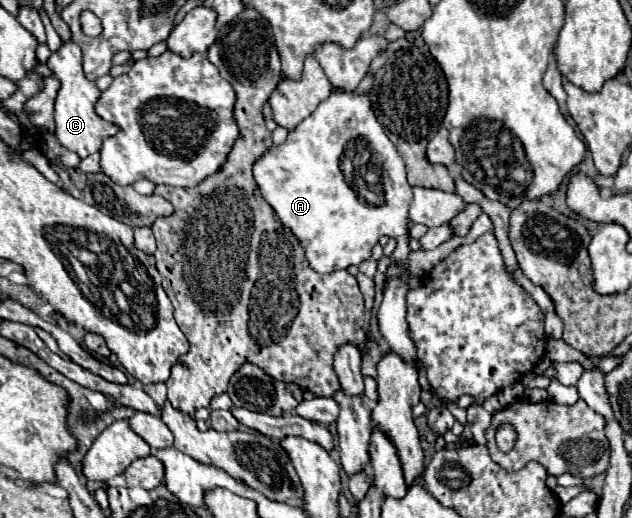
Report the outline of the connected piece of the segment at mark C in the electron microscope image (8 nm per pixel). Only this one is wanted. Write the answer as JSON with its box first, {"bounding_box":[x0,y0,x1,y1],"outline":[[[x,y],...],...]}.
{"bounding_box":[47,41,119,159],"outline":[[[65,41],[59,47],[59,51],[51,53],[51,57],[47,59],[47,67],[53,71],[53,77],[57,77],[59,83],[61,83],[61,87],[57,91],[57,99],[55,99],[55,137],[59,139],[59,143],[63,147],[75,151],[81,159],[91,155],[91,153],[97,153],[101,149],[103,137],[115,135],[119,129],[115,125],[105,123],[93,111],[101,91],[97,89],[97,85],[93,81],[89,81],[83,75],[83,55],[81,55],[81,49],[73,41]]]}

